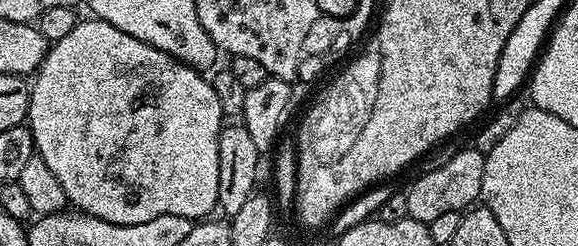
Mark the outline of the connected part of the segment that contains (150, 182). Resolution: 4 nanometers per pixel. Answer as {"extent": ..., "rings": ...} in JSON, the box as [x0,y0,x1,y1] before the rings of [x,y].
{"extent":[27,17,223,227],"rings":[[[96,17],[88,18],[82,18],[75,25],[75,29],[71,29],[71,33],[67,33],[67,37],[63,37],[58,43],[54,43],[48,48],[45,59],[35,72],[35,78],[32,80],[29,93],[29,117],[27,126],[30,133],[33,134],[33,145],[36,154],[40,155],[42,161],[47,165],[47,169],[51,169],[51,173],[55,173],[59,185],[63,185],[63,193],[65,194],[66,200],[72,206],[74,203],[77,209],[80,209],[82,212],[94,215],[102,224],[118,223],[120,227],[126,227],[127,225],[139,225],[143,221],[152,221],[154,217],[163,217],[164,215],[178,215],[190,221],[201,221],[206,217],[212,216],[209,214],[215,211],[217,198],[219,197],[219,137],[221,136],[221,128],[223,126],[223,116],[219,109],[219,97],[215,97],[215,89],[213,88],[212,82],[202,72],[196,71],[194,67],[189,67],[186,63],[180,63],[179,60],[171,58],[167,53],[163,53],[159,49],[155,49],[151,45],[147,45],[127,33],[123,33],[123,29],[115,29],[115,25],[111,25],[107,21]]]}

